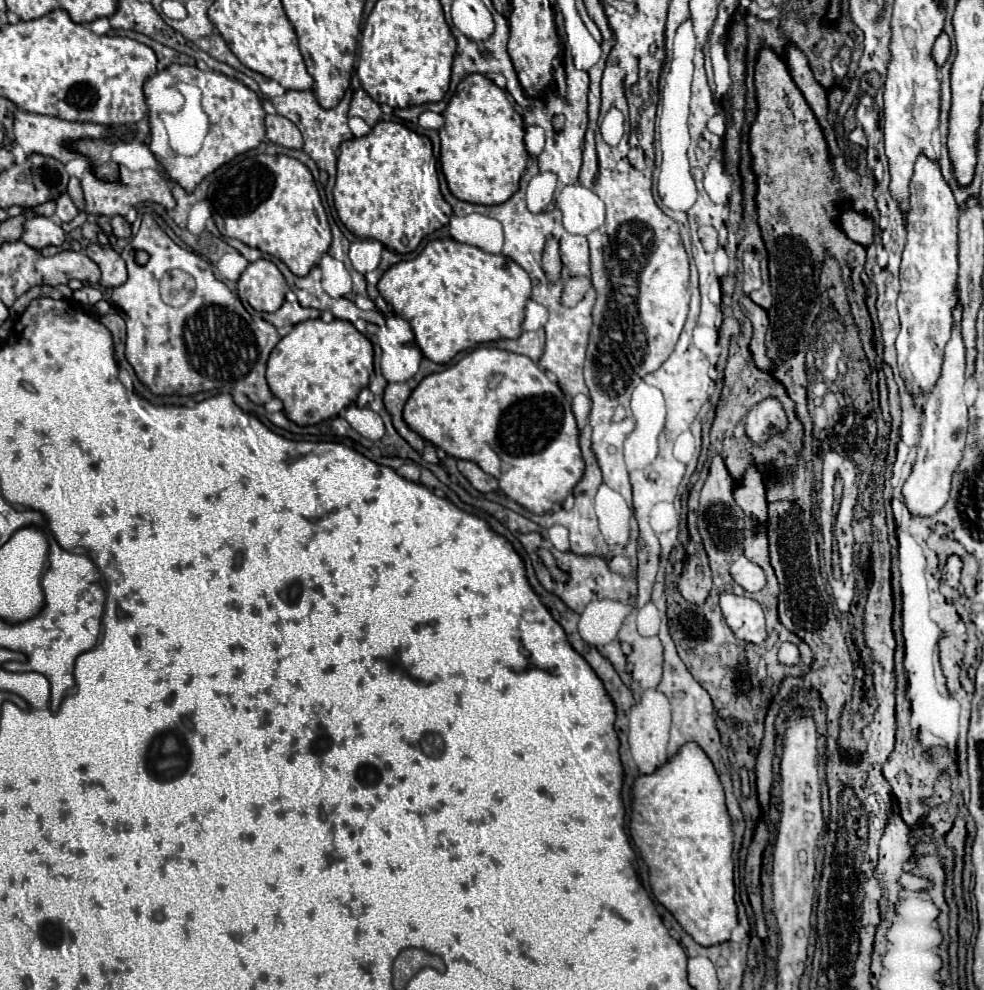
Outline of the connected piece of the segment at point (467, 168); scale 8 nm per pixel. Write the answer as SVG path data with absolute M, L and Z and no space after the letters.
M479 73L467 75L457 85L457 91L451 97L447 109L443 111L443 117L445 117L445 125L439 130L441 143L439 162L451 193L461 201L479 203L479 205L497 205L507 201L519 189L519 177L525 171L527 165L525 157L529 159L529 155L525 153L525 143L523 143L523 135L525 135L523 119L513 111L513 105L509 103L505 91L499 89L485 75Z

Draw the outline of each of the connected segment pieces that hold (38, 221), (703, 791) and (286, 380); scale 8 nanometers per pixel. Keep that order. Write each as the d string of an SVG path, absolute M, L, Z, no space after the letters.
M33 215L25 221L25 231L23 231L21 239L33 249L43 249L47 245L59 247L65 241L65 233L63 233L61 225L57 225L53 219Z
M687 743L653 775L641 775L633 785L631 805L631 837L639 847L643 861L649 867L649 881L655 899L671 911L677 923L689 933L695 943L703 947L729 941L731 931L739 925L733 881L733 831L731 819L725 807L725 795L721 781L709 761L709 757L695 745Z
M323 319L297 323L291 333L287 333L273 349L267 363L267 383L277 399L283 401L285 415L297 425L315 425L319 421L331 419L341 413L341 409L349 407L361 389L369 385L369 377L373 372L373 345L369 339L355 329L353 323L333 319L325 323Z

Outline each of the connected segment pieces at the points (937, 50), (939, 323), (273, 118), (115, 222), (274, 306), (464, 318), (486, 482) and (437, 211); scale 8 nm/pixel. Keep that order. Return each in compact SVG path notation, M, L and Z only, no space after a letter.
M941 33L941 35L939 35L939 39L937 39L937 41L935 41L935 45L933 45L933 59L935 59L935 63L937 63L939 67L945 63L945 59L947 59L949 51L951 51L949 37L947 37L945 33Z
M919 155L909 183L907 209L907 243L901 259L901 291L897 311L901 331L897 335L897 363L905 379L907 391L917 395L917 403L925 403L925 391L937 381L943 347L951 339L951 311L957 303L957 219L959 205L945 181L939 161Z
M267 115L265 127L267 127L267 139L271 143L281 145L281 147L291 147L291 149L303 147L303 137L289 119L285 119L281 115Z
M115 215L111 219L111 225L113 225L113 233L117 237L131 237L131 225L121 215Z
M257 259L249 263L249 267L241 273L237 281L239 297L249 303L255 311L277 311L287 293L287 281L277 269L277 265L269 259Z
M435 239L429 241L415 259L389 267L379 279L377 289L393 307L393 313L411 325L423 355L435 363L449 363L457 353L467 351L477 343L517 339L521 335L523 309L531 297L531 279L513 259L485 253L479 247L471 247L455 239Z
M459 461L457 463L457 467L459 467L459 471L469 479L469 483L477 489L477 491L481 491L481 493L489 493L489 491L495 491L497 489L497 479L495 477L491 477L491 475L487 475L477 463L473 463L473 461Z
M379 121L369 135L341 143L333 199L339 219L353 235L377 239L397 253L413 251L423 241L423 237L445 227L453 215L453 209L439 191L437 161L433 157L429 137L417 135L405 125L393 121Z

